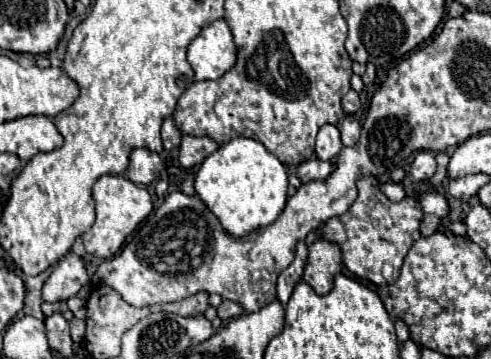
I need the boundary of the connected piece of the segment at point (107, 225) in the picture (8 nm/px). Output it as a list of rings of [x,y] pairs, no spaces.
[[[106,174],[94,184],[94,200],[96,222],[82,234],[84,248],[88,254],[109,259],[120,250],[124,240],[138,228],[140,222],[152,212],[152,196],[146,188],[130,182],[122,174]]]

